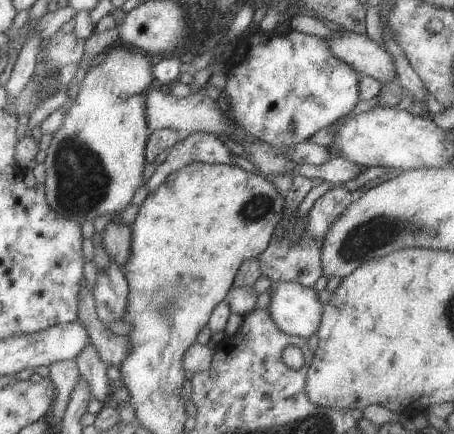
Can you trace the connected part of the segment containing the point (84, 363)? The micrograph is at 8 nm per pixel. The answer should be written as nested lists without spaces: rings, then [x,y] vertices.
[[[89,342],[84,349],[77,353],[74,358],[79,374],[89,385],[91,394],[94,399],[99,401],[102,406],[110,404],[109,389],[111,382],[105,374],[106,364],[100,359],[96,348]]]

